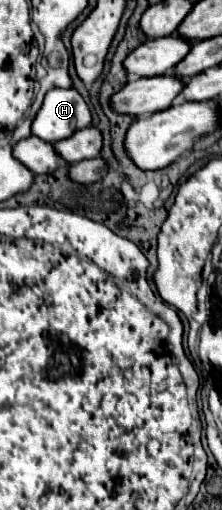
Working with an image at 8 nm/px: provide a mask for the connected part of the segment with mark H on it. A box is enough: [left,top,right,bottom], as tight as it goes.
[32,88,90,142]

